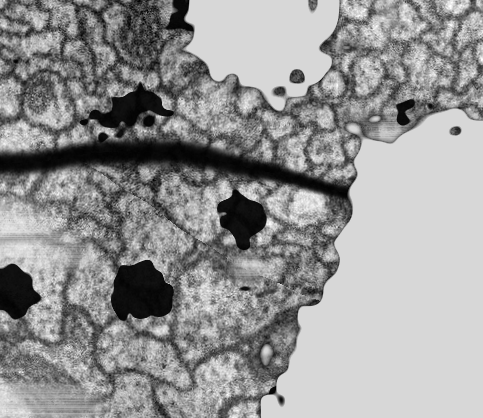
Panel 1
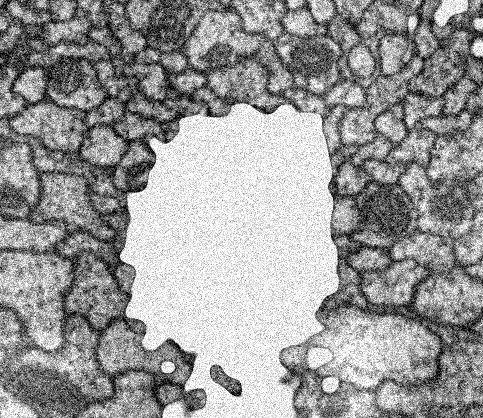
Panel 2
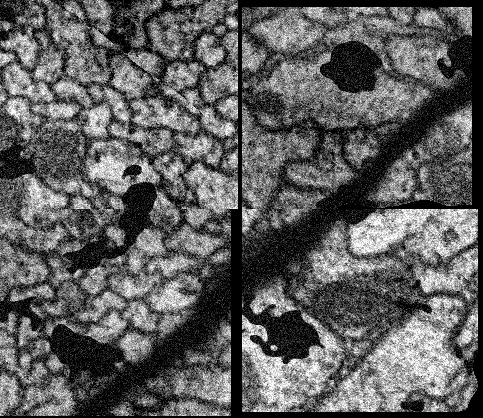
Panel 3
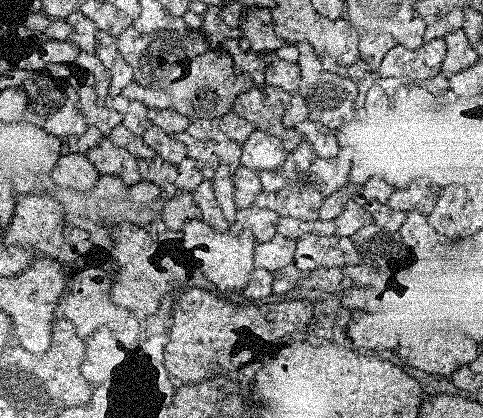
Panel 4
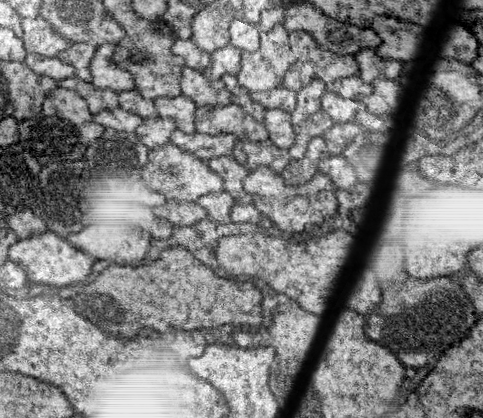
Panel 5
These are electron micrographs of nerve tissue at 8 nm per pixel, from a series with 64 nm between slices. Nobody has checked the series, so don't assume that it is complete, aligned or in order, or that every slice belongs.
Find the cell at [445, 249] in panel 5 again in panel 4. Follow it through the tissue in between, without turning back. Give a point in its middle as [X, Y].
[27, 287]

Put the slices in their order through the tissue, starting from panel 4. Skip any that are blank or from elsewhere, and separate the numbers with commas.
4, 2, 1, 3, 5

